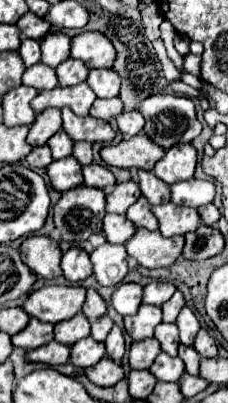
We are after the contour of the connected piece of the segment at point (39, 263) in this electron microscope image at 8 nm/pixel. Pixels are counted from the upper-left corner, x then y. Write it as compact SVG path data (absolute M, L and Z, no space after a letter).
M32 235L22 241L20 245L20 257L26 261L26 265L44 279L56 279L62 275L60 271L60 257L62 251L58 243L54 243L46 235Z

